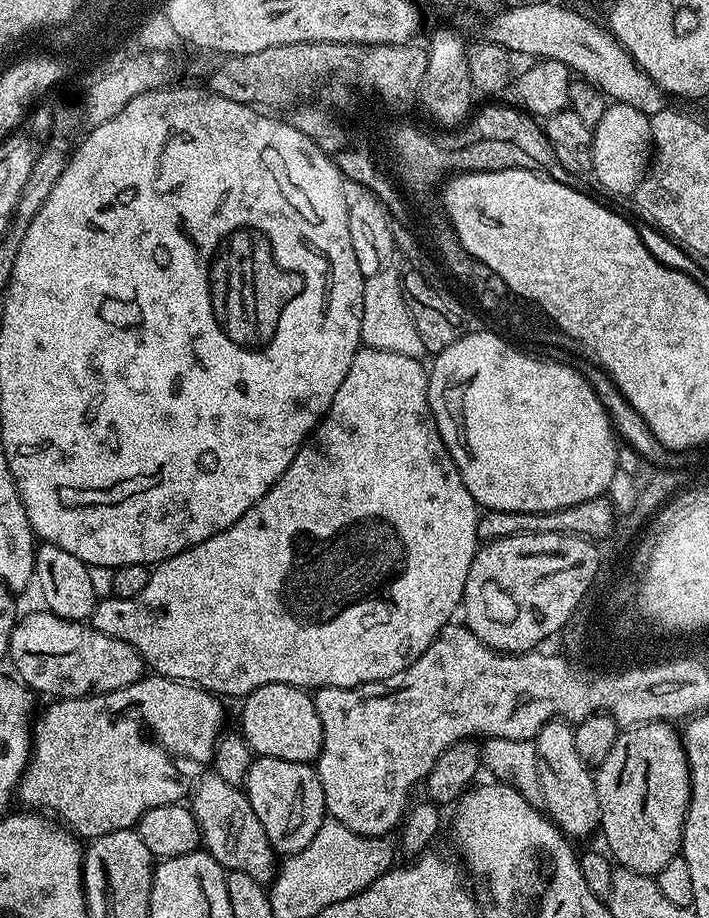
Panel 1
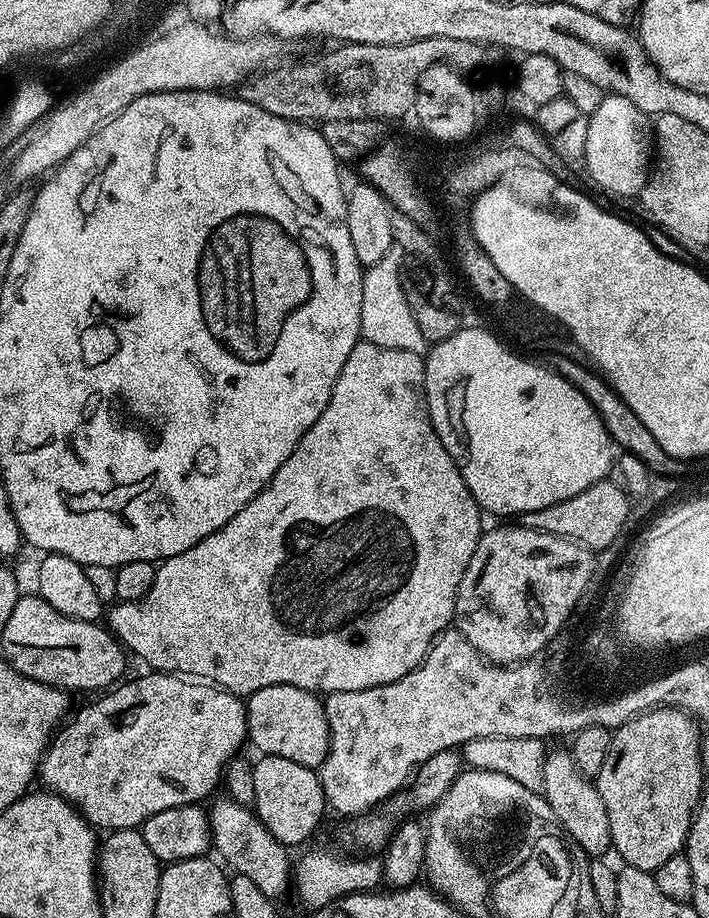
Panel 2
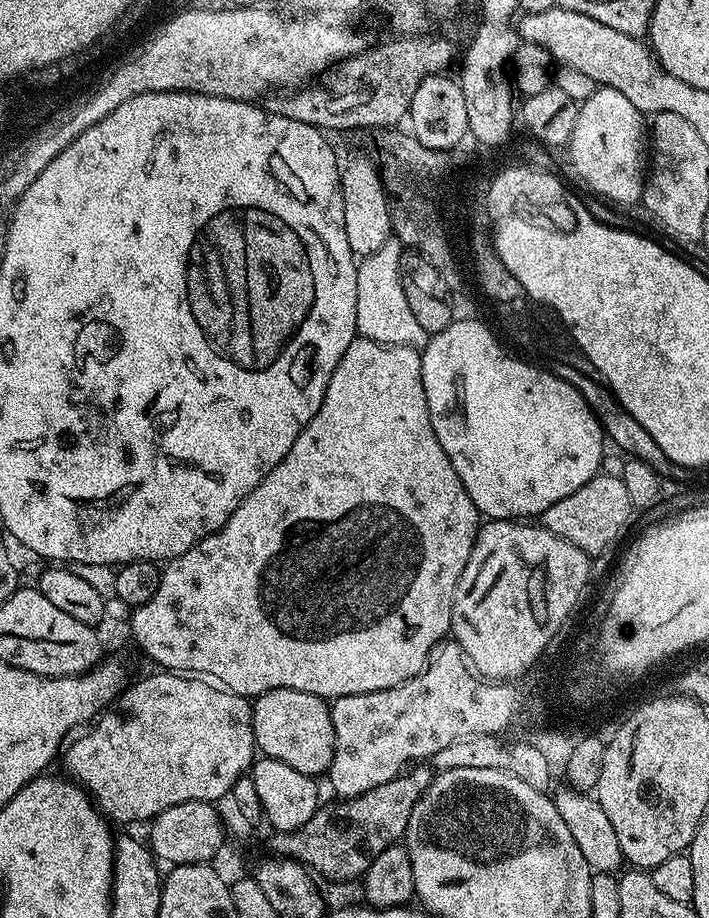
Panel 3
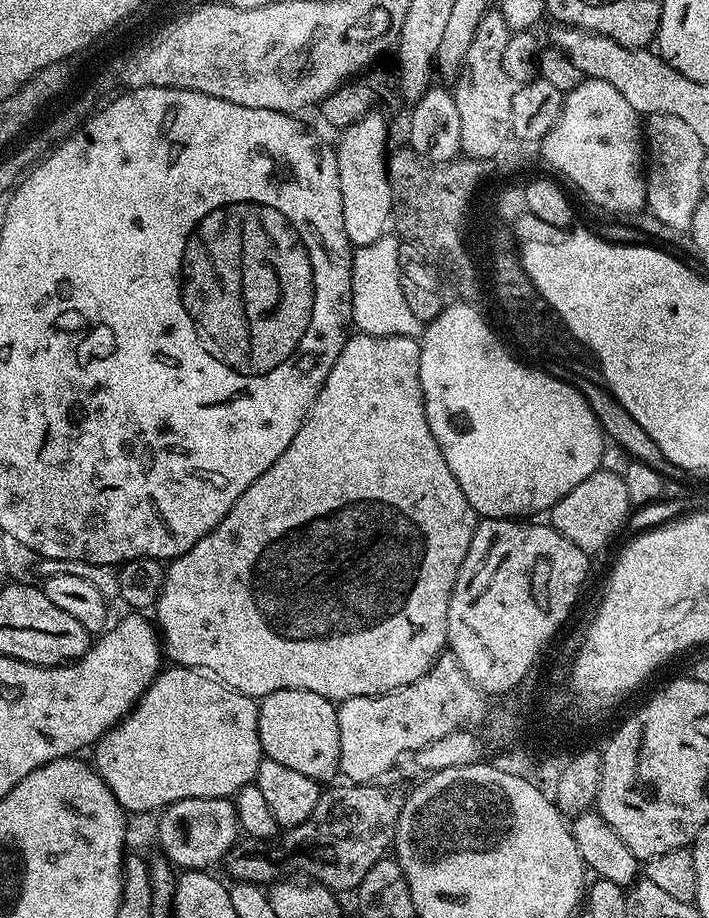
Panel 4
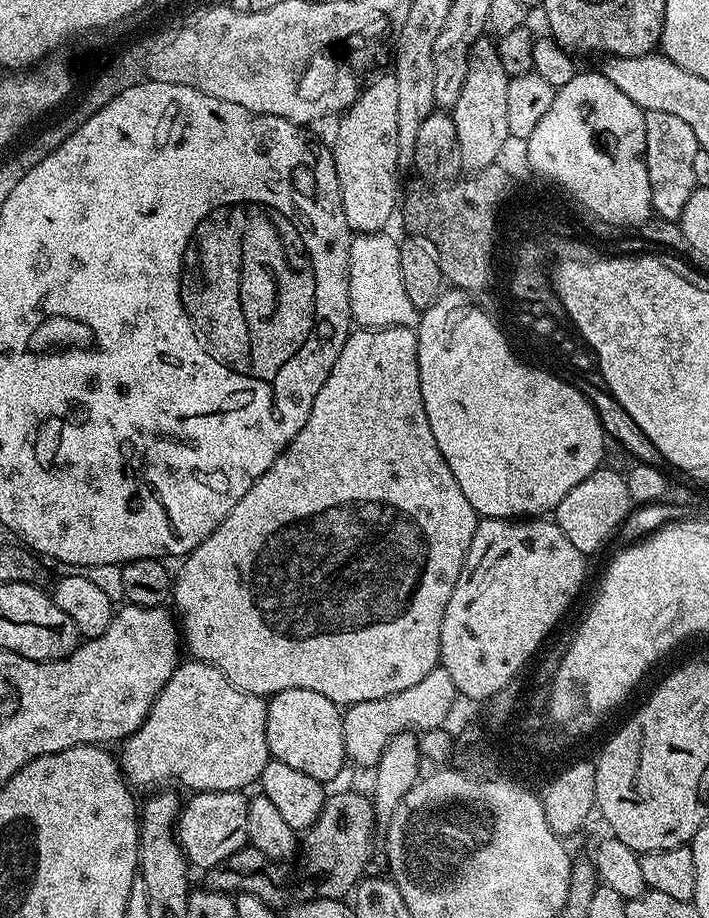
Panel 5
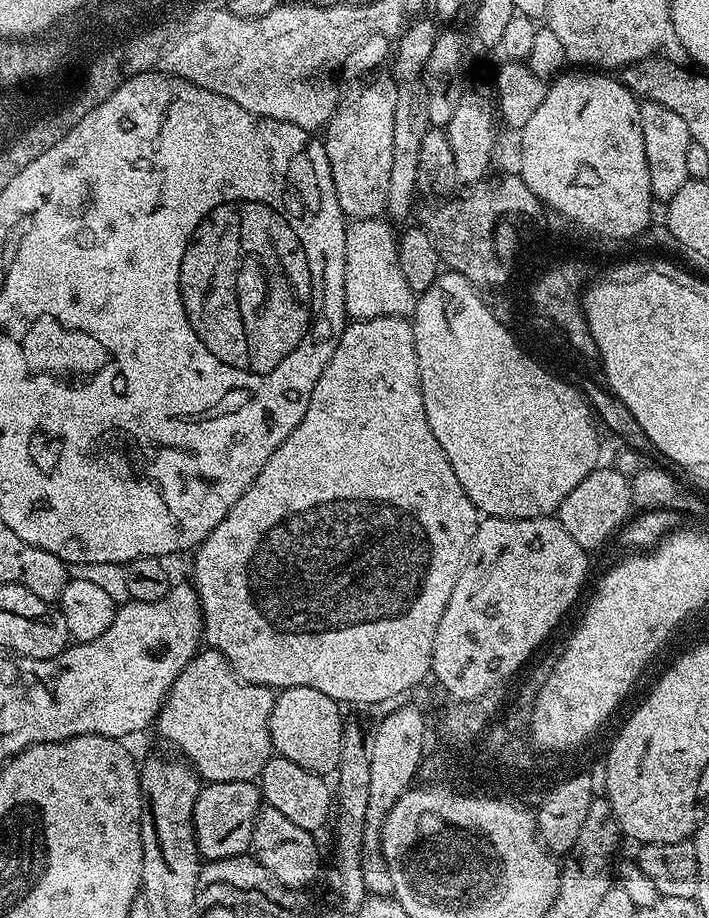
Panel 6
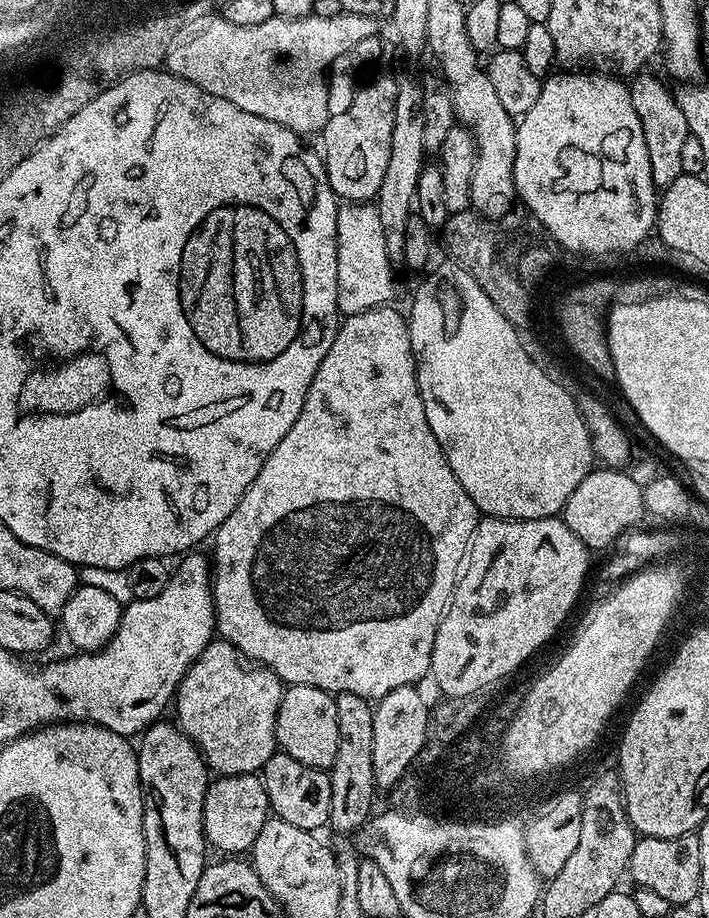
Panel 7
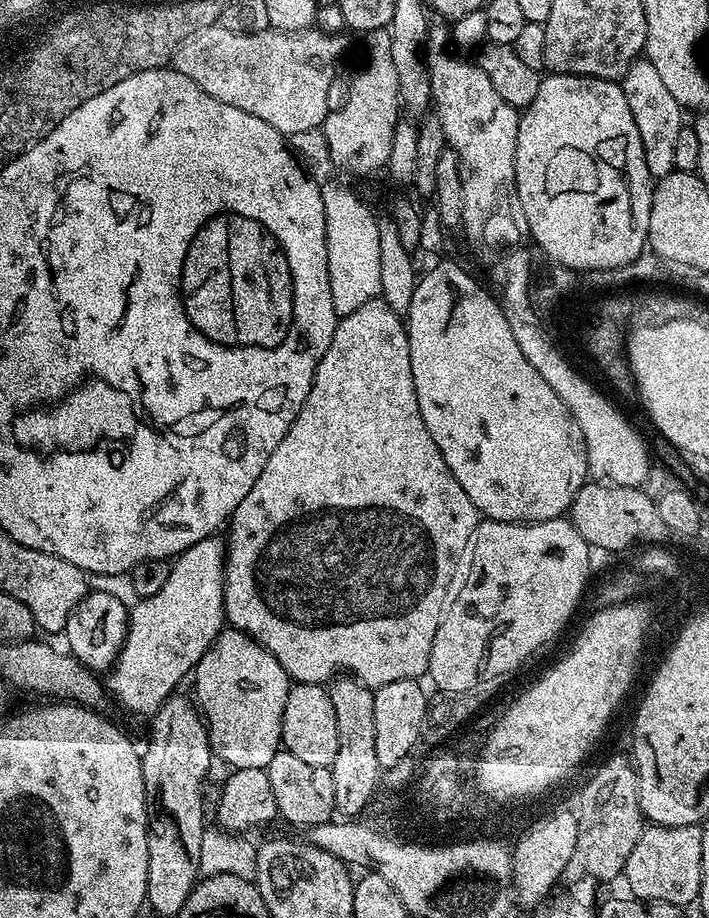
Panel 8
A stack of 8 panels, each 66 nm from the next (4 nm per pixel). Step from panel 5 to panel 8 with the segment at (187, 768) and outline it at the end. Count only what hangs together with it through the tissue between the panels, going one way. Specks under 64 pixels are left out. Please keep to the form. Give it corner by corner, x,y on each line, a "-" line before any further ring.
225,626
196,663
195,676
194,700
208,725
215,759
232,770
267,769
270,758
282,748
282,714
290,687
282,662
248,633

